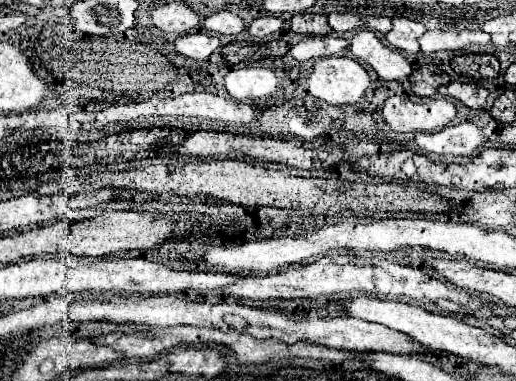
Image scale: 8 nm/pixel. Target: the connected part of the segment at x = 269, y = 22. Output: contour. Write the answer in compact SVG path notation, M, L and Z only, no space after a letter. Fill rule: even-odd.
M261 16L255 18L249 26L249 34L263 38L263 36L271 36L271 34L279 34L283 30L283 20L277 16Z

